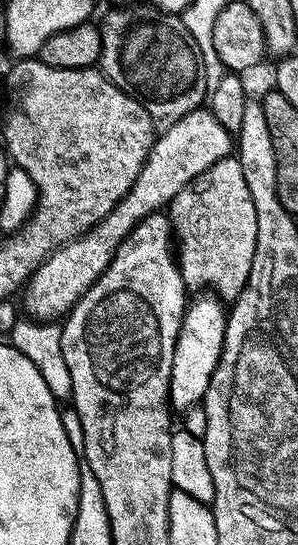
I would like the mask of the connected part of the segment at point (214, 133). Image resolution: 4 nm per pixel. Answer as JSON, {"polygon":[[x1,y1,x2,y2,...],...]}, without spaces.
{"polygon":[[209,108,194,109,184,119,172,123,154,138,148,159,128,195,100,223,96,223,81,237,60,247,42,266,31,275,24,286,26,309,38,322,57,322,65,318,79,299,85,295,104,275,112,263,114,252,128,234,145,217,165,210,174,196,196,175,208,171,212,163,231,156,232,135,212,115]]}

